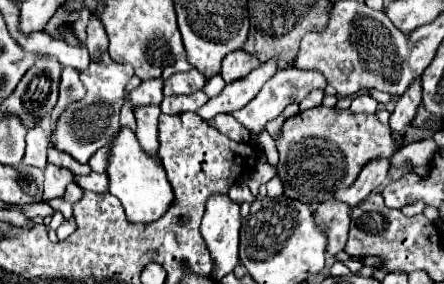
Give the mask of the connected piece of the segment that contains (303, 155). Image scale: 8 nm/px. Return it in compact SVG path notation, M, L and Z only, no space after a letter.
M324 105L300 111L298 115L286 119L280 129L280 137L274 137L274 141L280 153L278 177L284 183L284 195L290 199L298 199L306 205L318 205L326 201L330 195L334 195L336 189L350 187L366 163L382 157L392 157L394 153L394 139L390 135L390 127L380 123L376 115L352 113L350 109L338 109L338 107L330 109Z

